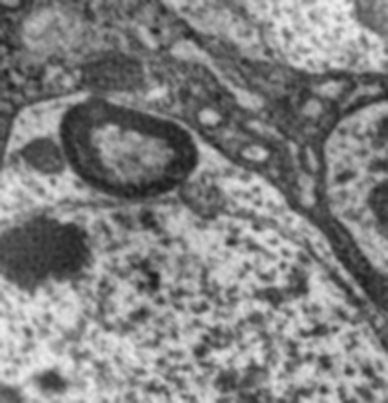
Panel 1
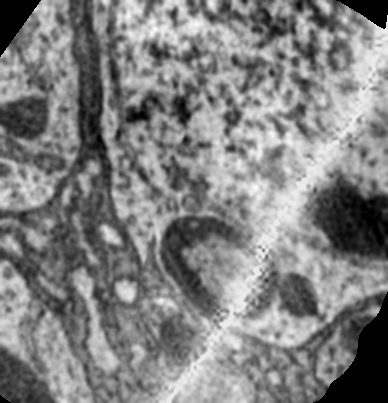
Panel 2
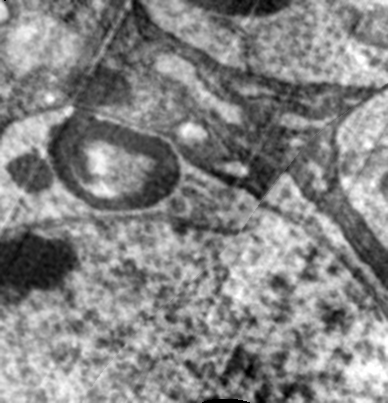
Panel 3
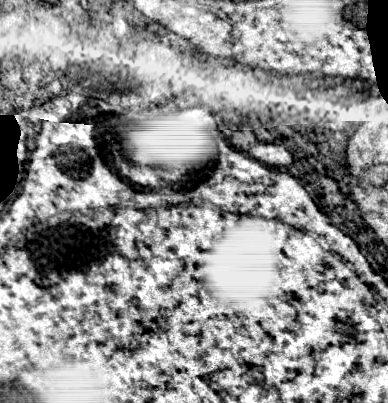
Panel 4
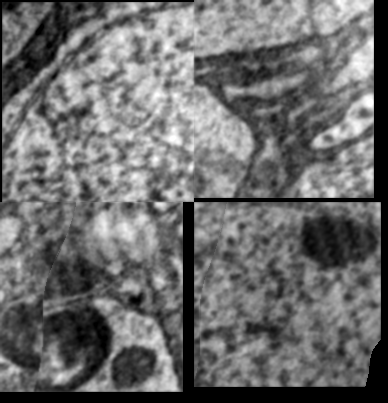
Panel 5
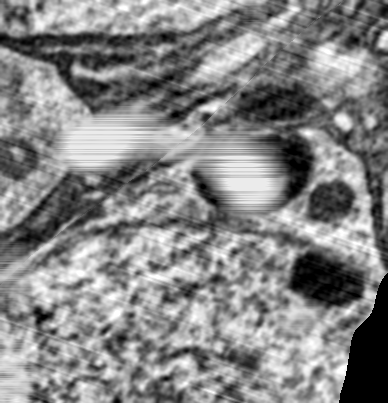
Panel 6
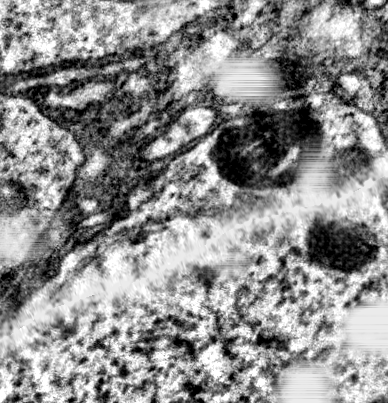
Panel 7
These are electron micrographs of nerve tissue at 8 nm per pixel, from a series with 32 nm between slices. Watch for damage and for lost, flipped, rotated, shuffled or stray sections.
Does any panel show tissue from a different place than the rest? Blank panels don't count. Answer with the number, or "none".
none

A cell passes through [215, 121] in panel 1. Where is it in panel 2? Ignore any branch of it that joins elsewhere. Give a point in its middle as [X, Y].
[125, 290]

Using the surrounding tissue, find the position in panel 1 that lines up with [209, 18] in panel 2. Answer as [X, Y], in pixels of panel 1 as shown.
[299, 388]

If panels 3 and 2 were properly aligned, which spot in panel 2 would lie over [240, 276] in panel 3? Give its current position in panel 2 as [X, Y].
[219, 102]

